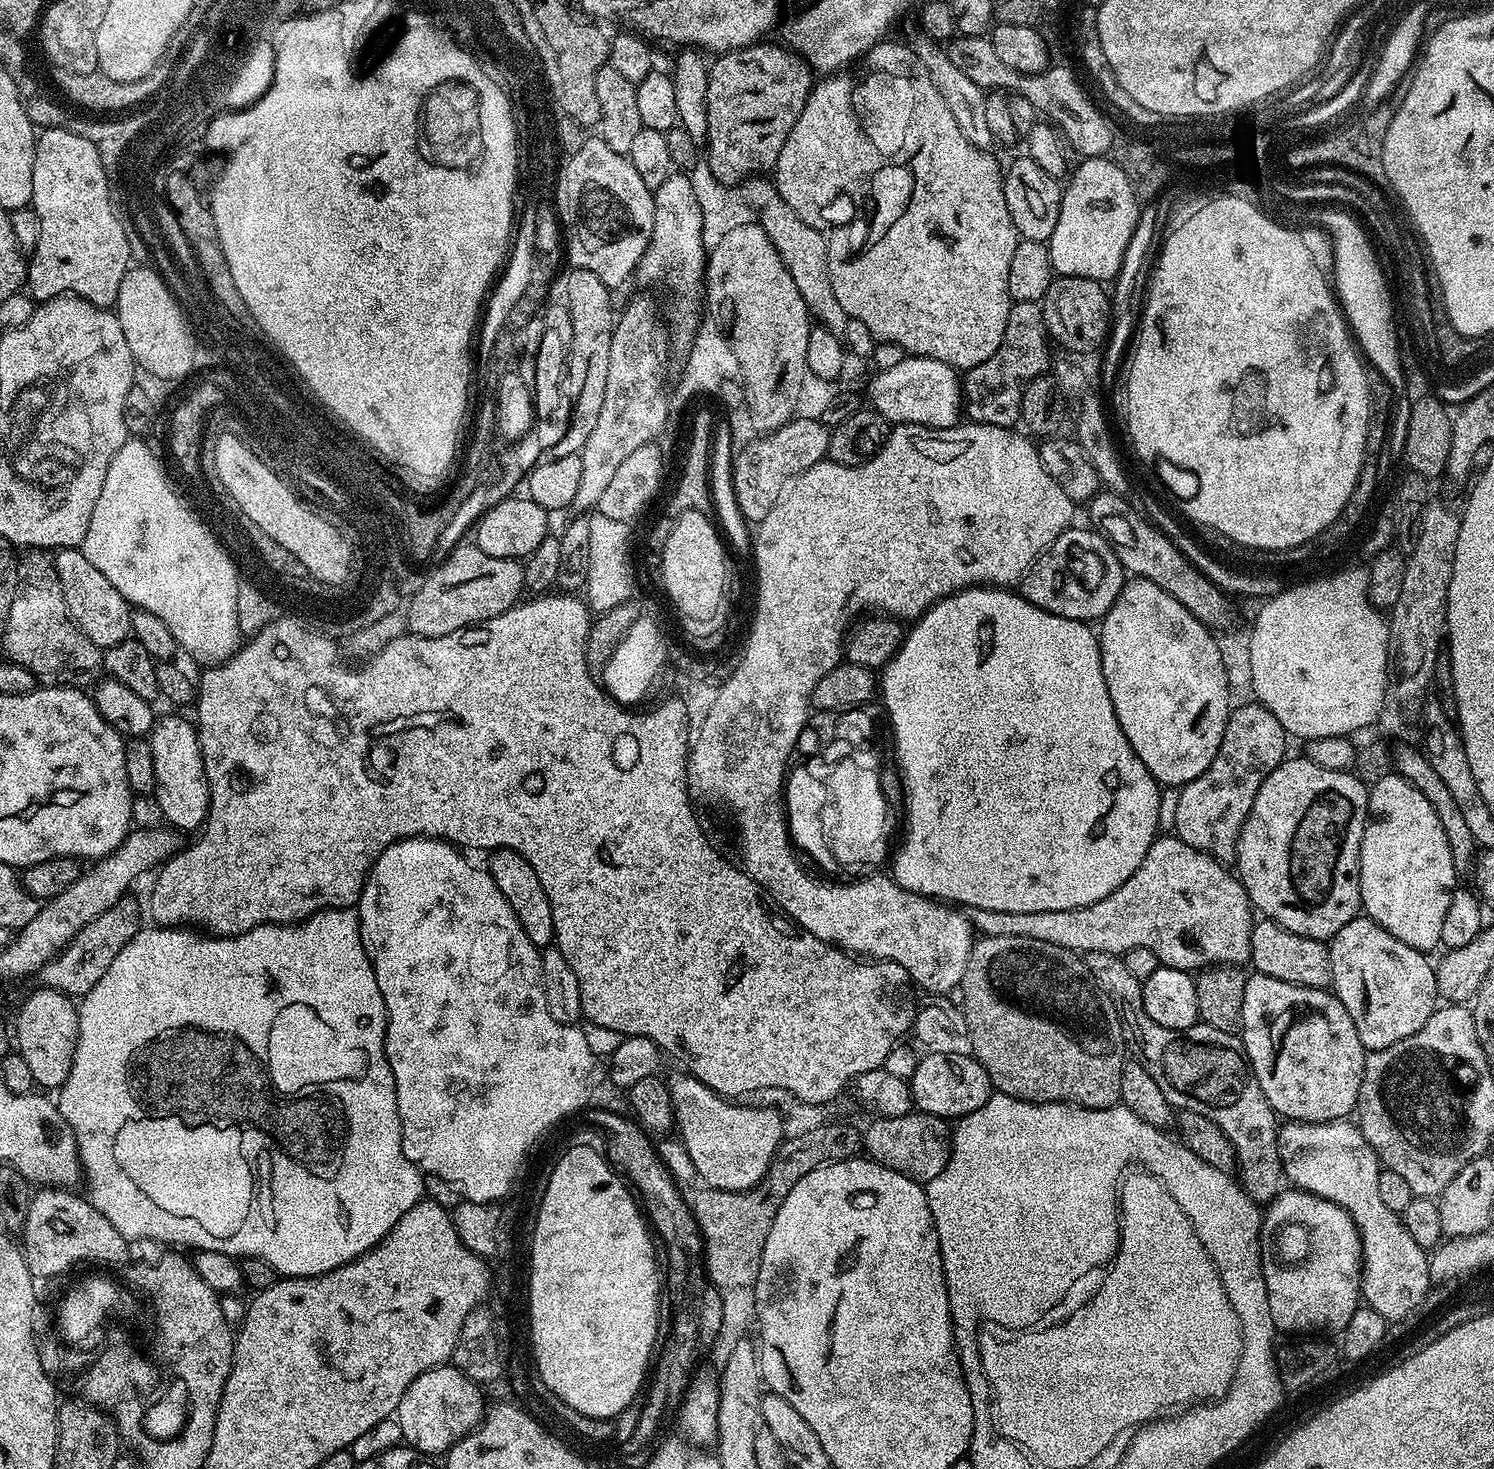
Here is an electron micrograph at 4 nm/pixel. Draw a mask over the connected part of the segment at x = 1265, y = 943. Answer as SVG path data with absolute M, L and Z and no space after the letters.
M1260 918L1253 923L1250 954L1251 967L1270 978L1278 978L1282 982L1307 988L1327 989L1331 985L1332 971L1328 944L1322 940L1306 938L1302 934L1294 934L1270 919Z

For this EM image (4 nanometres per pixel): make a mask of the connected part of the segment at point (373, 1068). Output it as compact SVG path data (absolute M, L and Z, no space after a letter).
M329 908L323 912L315 912L307 920L298 924L258 924L248 932L237 936L213 936L201 934L188 926L161 928L159 926L144 926L119 950L114 962L110 962L110 970L98 978L98 986L90 990L79 1001L78 1011L78 1042L74 1050L74 1058L70 1066L70 1074L66 1082L58 1089L58 1107L62 1118L70 1126L76 1136L76 1151L80 1157L83 1175L88 1175L88 1188L92 1205L102 1214L106 1214L110 1226L118 1230L125 1240L165 1240L168 1246L189 1244L192 1250L202 1252L225 1252L233 1258L253 1256L262 1258L281 1277L289 1276L320 1276L323 1272L332 1272L376 1247L394 1225L420 1200L425 1199L425 1177L419 1168L406 1158L402 1150L402 1130L398 1102L394 1090L394 1074L384 1057L384 1029L388 1012L384 1009L382 990L378 990L378 978L374 974L374 966L362 946L360 937L360 918L352 908Z

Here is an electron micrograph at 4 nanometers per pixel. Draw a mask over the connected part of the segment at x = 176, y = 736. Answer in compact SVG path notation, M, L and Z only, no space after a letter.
M164 716L161 720L159 717L152 725L147 742L154 758L154 778L156 779L154 799L163 819L173 829L181 828L184 832L194 831L195 833L208 819L210 797L208 782L204 779L204 759L200 749L200 737L193 721L183 720L180 716Z

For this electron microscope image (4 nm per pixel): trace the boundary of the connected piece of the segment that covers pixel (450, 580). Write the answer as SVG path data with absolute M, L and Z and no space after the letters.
M481 548L465 549L462 555L451 555L448 563L451 568L436 568L432 572L432 580L424 583L413 604L412 623L407 629L413 636L445 636L451 632L462 632L466 628L478 626L483 620L494 618L521 599L520 592L525 591L524 566L519 559L494 558Z

